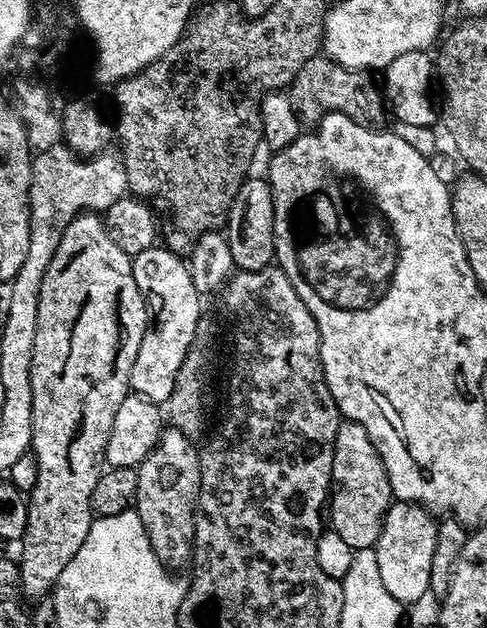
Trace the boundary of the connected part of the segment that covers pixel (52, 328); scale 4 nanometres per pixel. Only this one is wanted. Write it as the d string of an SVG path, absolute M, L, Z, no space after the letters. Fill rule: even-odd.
M99 213L79 214L65 229L58 250L42 277L38 296L37 332L30 372L33 389L30 450L36 459L37 482L27 495L26 532L20 541L22 550L18 557L21 593L30 600L43 599L55 589L58 576L86 540L94 517L94 484L98 484L105 465L115 416L124 398L130 394L132 365L150 325L150 306L138 284L134 284L132 258L122 250L102 219Z

